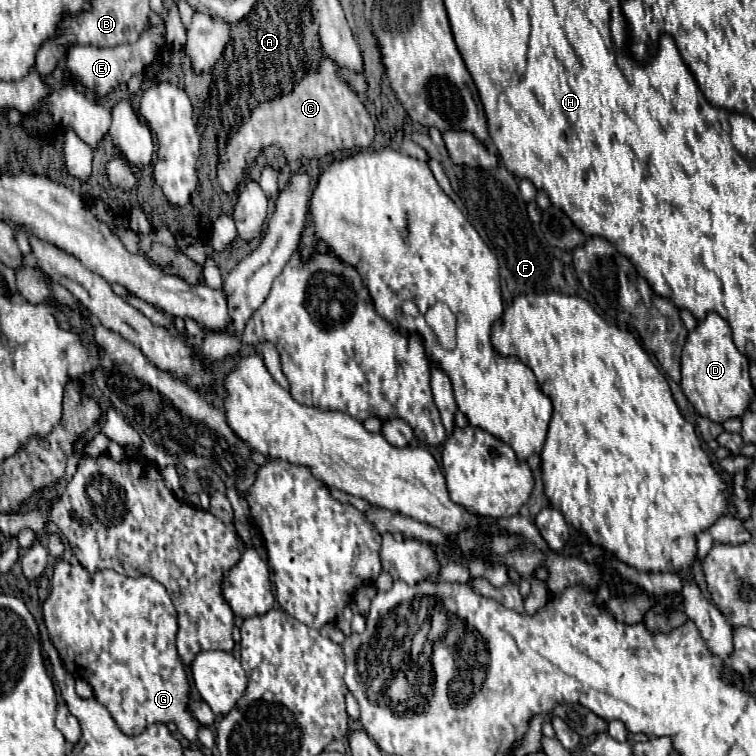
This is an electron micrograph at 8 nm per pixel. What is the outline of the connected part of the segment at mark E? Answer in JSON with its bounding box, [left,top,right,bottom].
[65,26,165,96]

